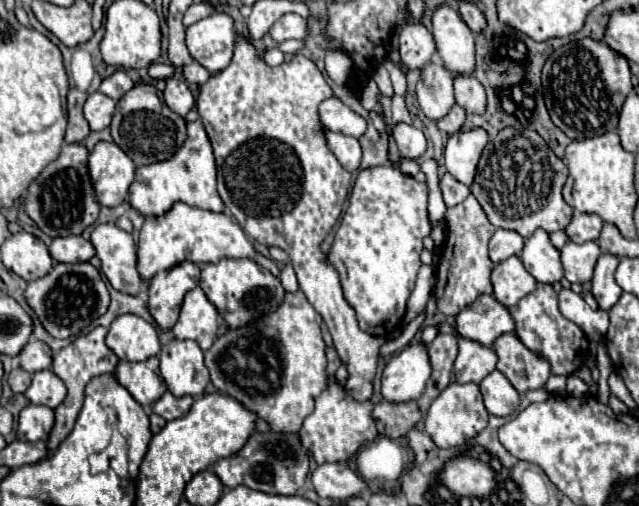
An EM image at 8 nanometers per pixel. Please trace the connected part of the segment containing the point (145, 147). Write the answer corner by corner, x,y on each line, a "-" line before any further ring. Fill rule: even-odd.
135,85
117,103
117,111
111,121
111,137
135,161
135,165
141,167
171,159
187,139
185,125
187,121
165,105
153,85

